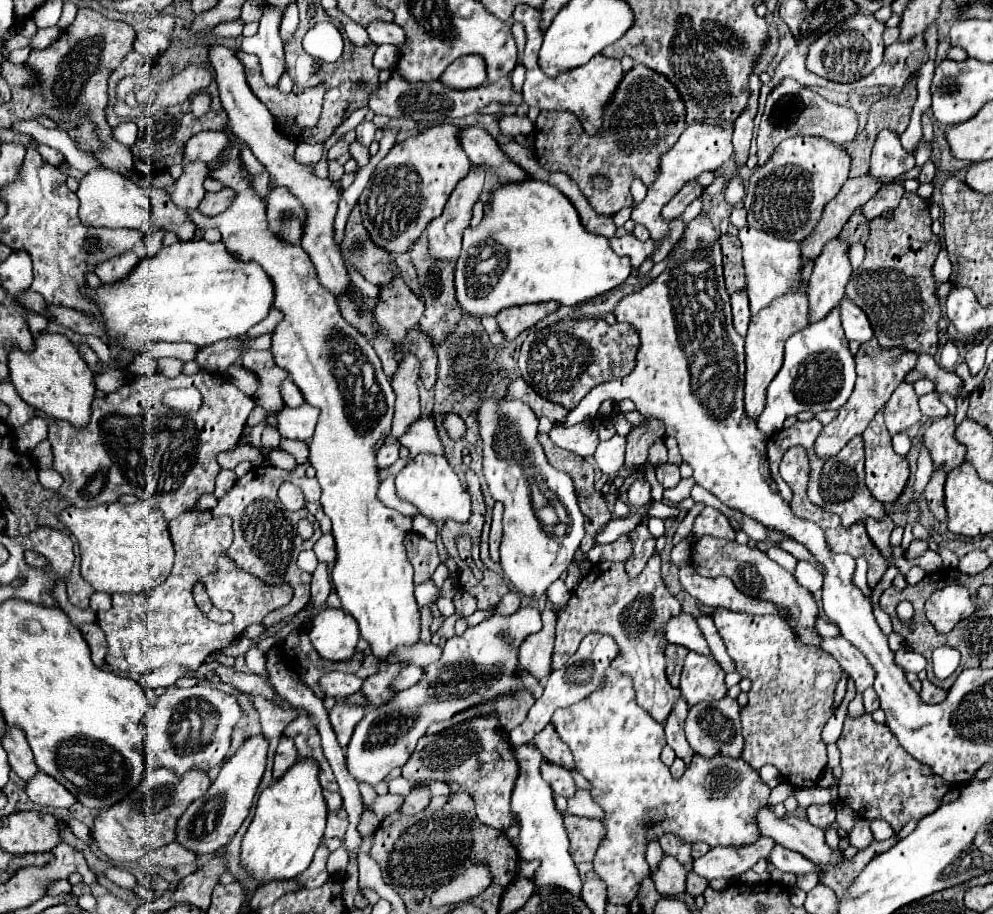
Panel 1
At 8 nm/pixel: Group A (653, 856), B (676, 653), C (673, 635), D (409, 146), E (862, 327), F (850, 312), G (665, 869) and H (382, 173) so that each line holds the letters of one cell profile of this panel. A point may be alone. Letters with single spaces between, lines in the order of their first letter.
A
B
C
D H
E F
G

